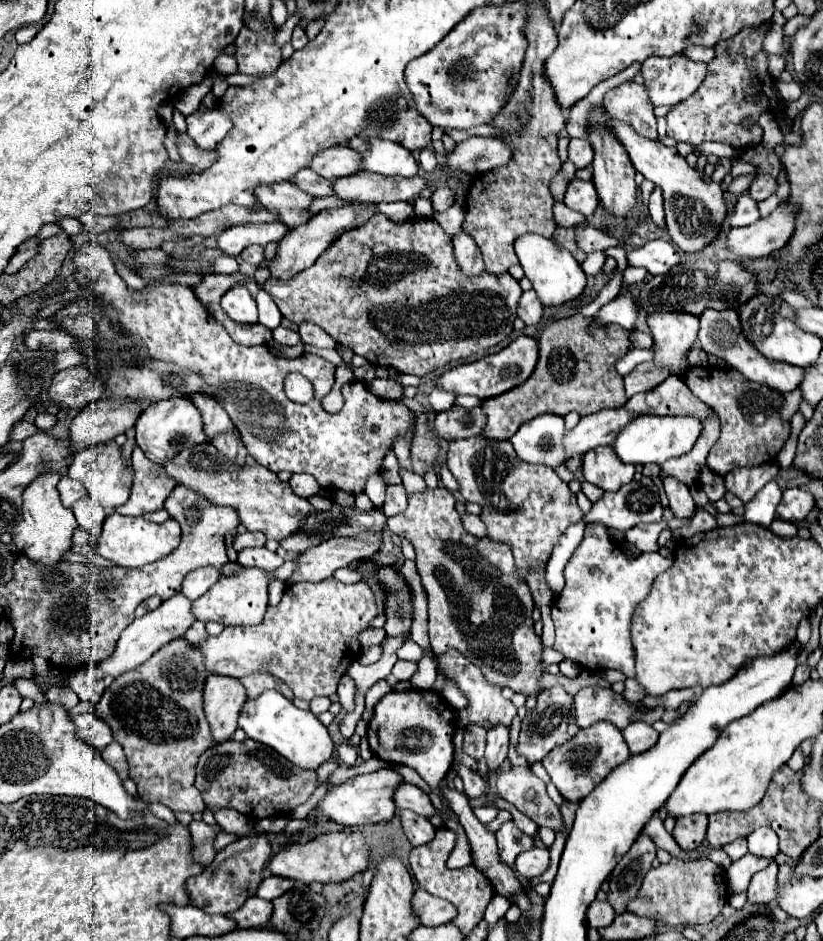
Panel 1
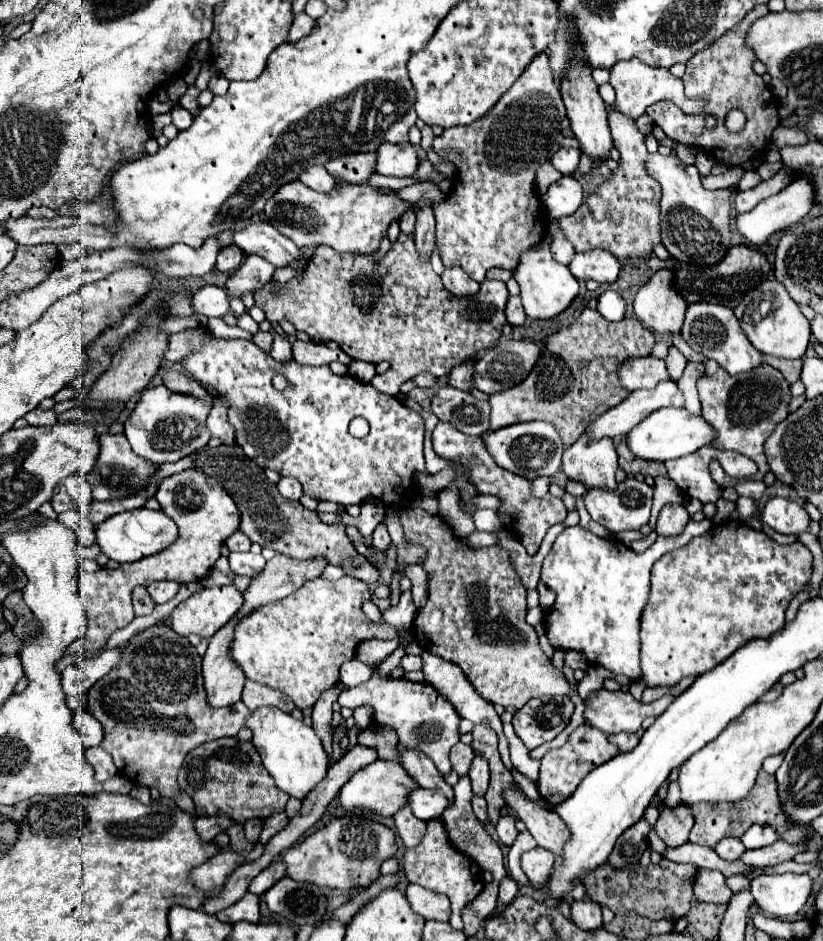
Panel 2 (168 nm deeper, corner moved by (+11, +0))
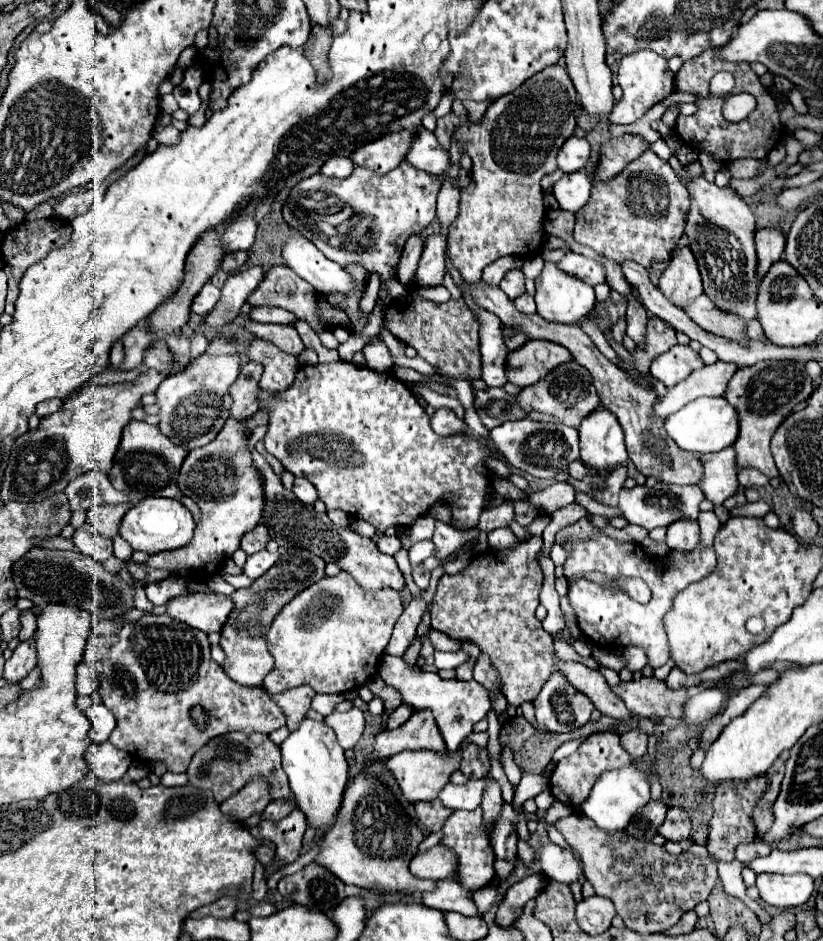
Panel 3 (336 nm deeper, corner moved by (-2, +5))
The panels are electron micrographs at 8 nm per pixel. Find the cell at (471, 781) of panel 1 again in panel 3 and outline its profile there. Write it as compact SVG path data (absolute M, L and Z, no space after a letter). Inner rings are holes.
M504 804L502 816L494 824L494 830L492 830L492 846L494 846L496 858L512 860L516 856L516 842L518 842L516 824L518 824L518 818L516 818L512 806Z

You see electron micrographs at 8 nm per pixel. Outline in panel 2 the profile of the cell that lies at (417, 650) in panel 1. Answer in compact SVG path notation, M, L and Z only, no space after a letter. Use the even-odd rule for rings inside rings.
M423 651L423 653L421 653L421 659L423 659L423 675L425 675L425 681L427 681L429 685L433 685L439 693L443 693L443 697L453 703L455 711L461 713L463 719L469 719L469 721L473 721L473 723L479 723L479 721L485 721L485 719L487 719L487 721L491 721L491 725L495 725L495 731L499 733L499 753L501 753L501 759L503 759L503 763L507 763L509 769L511 769L513 765L511 765L511 761L509 761L507 739L503 737L501 719L499 719L499 715L495 713L493 705L475 693L475 689L471 687L471 683L467 681L467 677L465 677L465 673L461 671L459 665L449 663L449 661L445 661L445 659L441 659L439 655L429 653L429 651Z

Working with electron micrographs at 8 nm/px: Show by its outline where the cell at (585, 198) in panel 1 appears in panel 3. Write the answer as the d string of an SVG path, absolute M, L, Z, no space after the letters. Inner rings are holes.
M572 172L572 174L564 174L552 188L554 198L558 200L562 210L568 212L578 212L590 196L590 178L586 176L586 172Z

